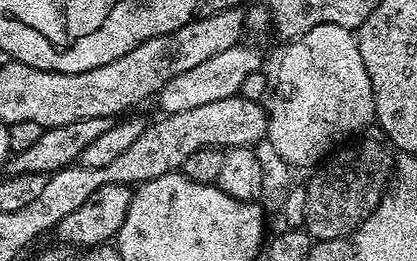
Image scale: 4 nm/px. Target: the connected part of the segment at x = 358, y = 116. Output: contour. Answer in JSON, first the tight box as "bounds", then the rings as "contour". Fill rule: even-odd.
{"bounds":[264,24,375,167],"contour":[[[322,24],[310,29],[304,36],[281,43],[280,47],[274,49],[270,56],[267,55],[264,64],[264,73],[269,80],[267,90],[267,143],[270,142],[273,150],[286,162],[292,166],[315,167],[321,163],[336,147],[345,143],[348,139],[355,137],[360,130],[364,129],[369,123],[375,121],[375,96],[372,92],[371,80],[368,79],[367,69],[364,67],[364,60],[361,59],[360,48],[357,35],[342,25]]]}

